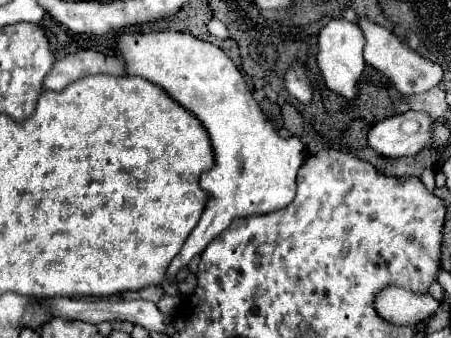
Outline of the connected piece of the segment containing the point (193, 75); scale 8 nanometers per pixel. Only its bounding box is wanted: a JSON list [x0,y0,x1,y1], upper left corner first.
[115,30,305,280]

